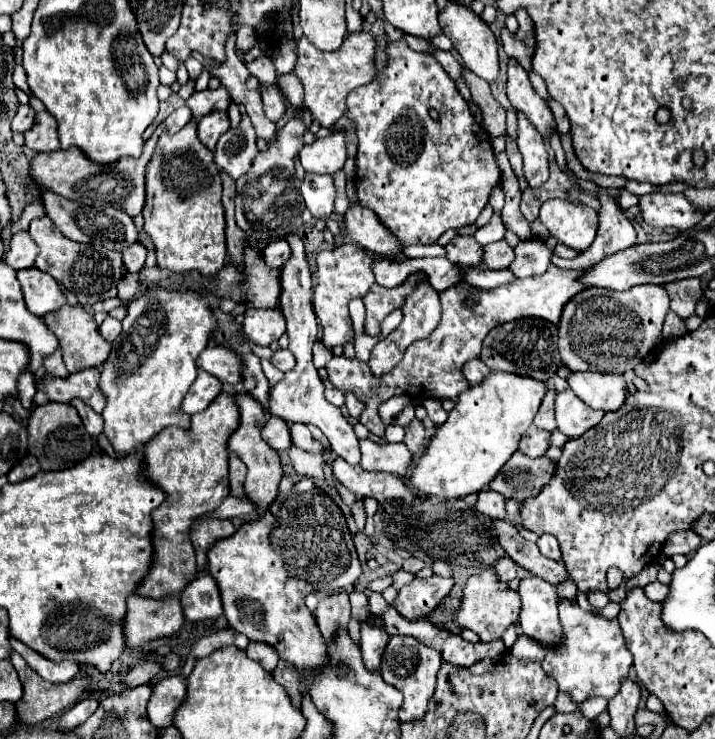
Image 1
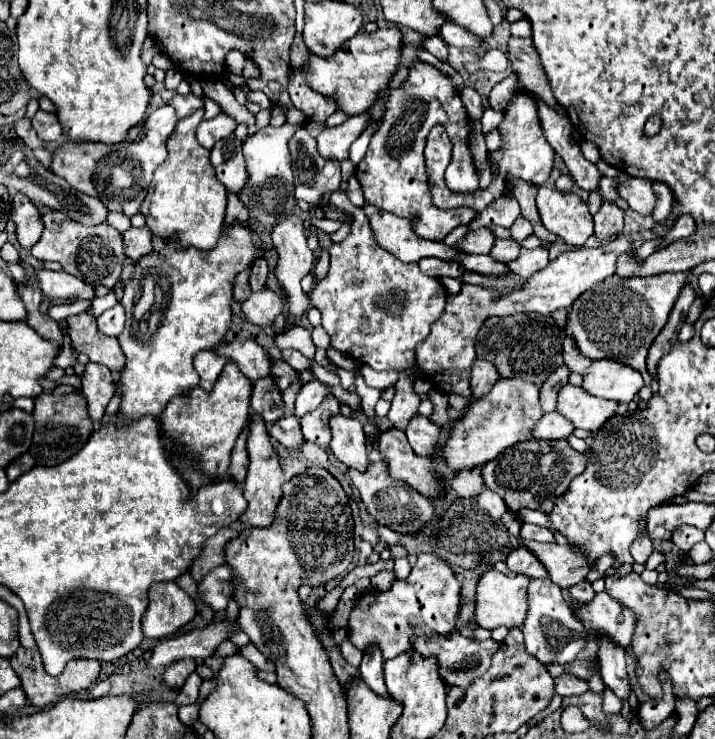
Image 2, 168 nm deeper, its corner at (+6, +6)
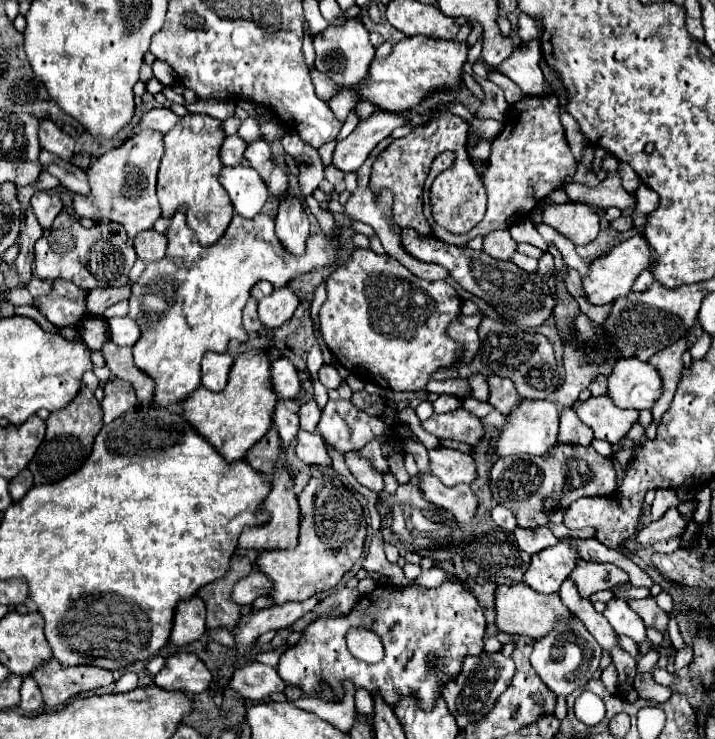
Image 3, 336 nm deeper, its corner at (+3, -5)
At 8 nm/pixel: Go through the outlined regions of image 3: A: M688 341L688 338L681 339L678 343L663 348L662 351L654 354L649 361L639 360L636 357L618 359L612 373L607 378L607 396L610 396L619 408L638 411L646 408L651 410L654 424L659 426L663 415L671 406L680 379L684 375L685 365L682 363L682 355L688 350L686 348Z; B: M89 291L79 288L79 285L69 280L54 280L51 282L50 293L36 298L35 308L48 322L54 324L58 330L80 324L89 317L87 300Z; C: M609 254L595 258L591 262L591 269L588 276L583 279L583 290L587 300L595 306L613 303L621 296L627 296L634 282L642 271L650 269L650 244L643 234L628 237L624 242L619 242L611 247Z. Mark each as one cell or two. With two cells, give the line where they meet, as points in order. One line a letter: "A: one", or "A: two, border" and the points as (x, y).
A: two, border (648, 361), (657, 370), (662, 385), (661, 396), (651, 409)
B: one
C: one

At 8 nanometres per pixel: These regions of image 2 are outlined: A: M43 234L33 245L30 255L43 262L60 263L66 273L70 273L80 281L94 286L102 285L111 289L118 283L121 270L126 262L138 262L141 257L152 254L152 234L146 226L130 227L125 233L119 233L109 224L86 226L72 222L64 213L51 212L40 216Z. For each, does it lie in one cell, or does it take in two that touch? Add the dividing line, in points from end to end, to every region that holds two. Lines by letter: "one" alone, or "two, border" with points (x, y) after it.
A: two, border (122, 234), (124, 255), (129, 260)

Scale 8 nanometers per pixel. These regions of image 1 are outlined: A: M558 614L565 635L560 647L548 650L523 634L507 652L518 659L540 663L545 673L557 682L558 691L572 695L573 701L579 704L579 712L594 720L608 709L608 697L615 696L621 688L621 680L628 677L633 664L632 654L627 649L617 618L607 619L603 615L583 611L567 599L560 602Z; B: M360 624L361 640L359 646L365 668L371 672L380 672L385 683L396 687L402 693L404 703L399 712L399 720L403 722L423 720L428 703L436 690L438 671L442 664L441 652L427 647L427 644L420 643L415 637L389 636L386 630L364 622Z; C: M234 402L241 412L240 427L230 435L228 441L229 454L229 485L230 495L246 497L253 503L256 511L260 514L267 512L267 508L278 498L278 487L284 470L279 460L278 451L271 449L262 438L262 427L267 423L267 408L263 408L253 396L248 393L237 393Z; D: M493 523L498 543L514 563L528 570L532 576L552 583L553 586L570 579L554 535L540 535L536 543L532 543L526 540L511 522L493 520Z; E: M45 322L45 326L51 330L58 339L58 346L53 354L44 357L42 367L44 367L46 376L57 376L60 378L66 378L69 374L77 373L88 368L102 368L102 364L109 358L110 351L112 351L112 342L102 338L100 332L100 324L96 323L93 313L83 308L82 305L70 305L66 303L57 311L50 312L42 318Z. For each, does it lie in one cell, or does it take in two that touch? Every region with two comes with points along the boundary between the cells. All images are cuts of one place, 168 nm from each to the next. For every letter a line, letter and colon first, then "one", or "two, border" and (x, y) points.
A: two, border (607, 697), (595, 695), (579, 704)
B: two, border (390, 636), (381, 656), (380, 671)
C: two, border (230, 452), (235, 453), (246, 467), (247, 472), (243, 483), (246, 496)
D: two, border (536, 543), (538, 550), (542, 554), (561, 562)
E: two, border (59, 344), (64, 367), (70, 373)

